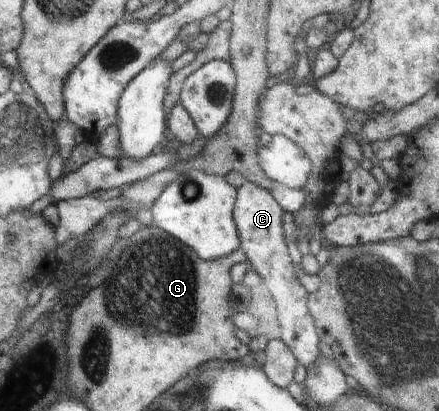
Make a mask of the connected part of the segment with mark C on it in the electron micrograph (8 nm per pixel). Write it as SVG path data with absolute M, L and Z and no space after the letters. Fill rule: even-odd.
M247 180L237 188L234 220L241 237L241 249L246 253L246 262L262 277L277 305L277 321L281 328L279 337L292 349L299 363L308 369L321 356L321 336L314 316L309 315L310 309L307 309L307 290L298 280L298 271L287 249L288 244L284 237L285 219L286 213L269 189Z

